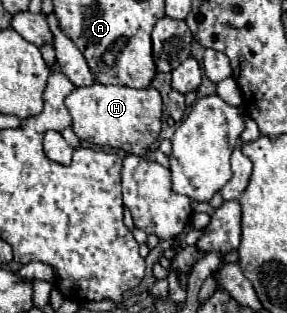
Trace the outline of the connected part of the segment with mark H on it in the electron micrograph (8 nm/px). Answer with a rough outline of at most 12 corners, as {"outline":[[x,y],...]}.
{"outline":[[92,84],[66,98],[74,134],[146,156],[162,126],[156,88]]}

